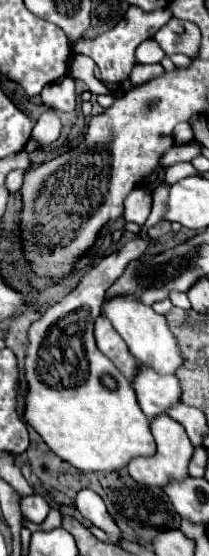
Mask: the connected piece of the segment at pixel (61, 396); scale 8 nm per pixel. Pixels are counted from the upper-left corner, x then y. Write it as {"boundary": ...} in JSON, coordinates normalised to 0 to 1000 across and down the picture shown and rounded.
{"boundary":[[[679,417],[603,435],[545,457],[488,464],[440,478],[373,514],[316,529],[278,547],[230,554],[153,586],[144,586],[144,619],[115,644],[115,680],[134,691],[115,755],[201,784],[230,806],[278,817],[325,835],[402,849],[488,849],[488,845],[584,845],[622,824],[737,817],[737,788],[718,781],[718,759],[651,723],[651,709],[612,680],[584,680],[574,665],[469,629],[440,601],[450,576],[478,568],[478,550],[507,536],[507,522],[593,493],[603,478],[660,468],[679,457],[737,442],[746,432],[689,428]]]}

